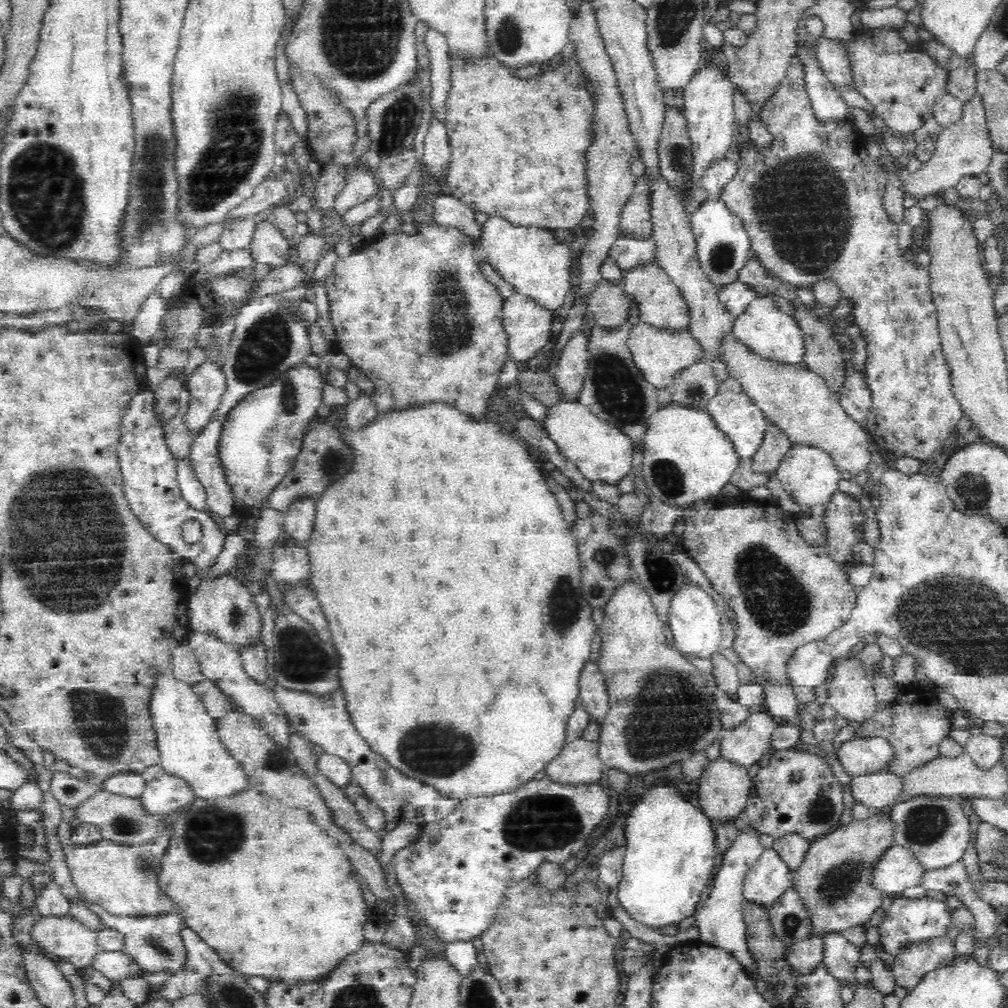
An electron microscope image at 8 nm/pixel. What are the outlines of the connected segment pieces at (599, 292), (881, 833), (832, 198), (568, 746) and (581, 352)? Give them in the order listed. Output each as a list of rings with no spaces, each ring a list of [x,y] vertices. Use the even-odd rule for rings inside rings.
[[[601,280],[597,282],[590,292],[588,309],[594,314],[594,322],[596,325],[600,326],[602,329],[606,329],[606,331],[611,331],[628,321],[630,303],[620,283],[609,285]]]
[[[873,810],[870,816],[853,817],[846,825],[840,824],[833,831],[811,841],[802,864],[797,868],[798,877],[795,878],[796,888],[802,895],[804,905],[812,915],[812,925],[815,934],[842,931],[864,925],[870,921],[871,915],[881,908],[884,899],[883,890],[875,885],[875,868],[888,849],[896,845],[896,821],[891,817],[890,810]]]
[[[792,58],[785,72],[785,78],[774,87],[772,94],[764,98],[764,103],[760,113],[767,129],[769,130],[769,142],[764,146],[759,146],[747,136],[737,138],[732,148],[732,155],[736,160],[736,170],[728,182],[720,188],[719,197],[732,209],[736,217],[742,220],[744,227],[748,231],[752,252],[755,253],[767,267],[768,270],[778,278],[790,284],[806,288],[811,288],[815,282],[822,278],[833,278],[843,290],[843,296],[854,300],[852,315],[855,317],[855,324],[861,329],[861,336],[865,336],[868,341],[867,359],[865,364],[865,375],[872,391],[873,401],[869,410],[869,416],[865,420],[866,431],[875,438],[883,437],[887,442],[886,447],[890,449],[896,457],[913,457],[917,460],[926,460],[928,456],[932,458],[936,450],[952,435],[957,432],[956,424],[963,417],[957,398],[954,396],[948,365],[942,352],[940,333],[938,328],[936,307],[928,282],[928,271],[916,269],[916,265],[909,260],[908,255],[901,255],[898,251],[897,235],[898,227],[891,224],[887,219],[886,211],[882,206],[883,196],[887,189],[890,172],[884,168],[880,160],[874,160],[866,149],[864,137],[857,128],[853,128],[852,123],[843,122],[843,119],[820,120],[816,118],[813,104],[804,81],[804,70],[796,58]]]
[[[580,738],[566,740],[560,752],[542,769],[554,782],[596,783],[603,767],[598,756],[597,741]]]
[[[579,329],[560,350],[555,370],[557,383],[567,396],[564,400],[578,400],[578,391],[582,388],[582,380],[589,364],[590,337]],[[575,393],[576,398],[572,398]]]

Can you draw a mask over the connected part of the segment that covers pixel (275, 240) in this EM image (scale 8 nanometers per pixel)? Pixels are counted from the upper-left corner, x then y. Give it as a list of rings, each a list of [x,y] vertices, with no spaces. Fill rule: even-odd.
[[[263,215],[263,220],[256,224],[250,240],[249,249],[253,260],[266,263],[269,267],[280,266],[285,262],[290,247],[289,239]]]

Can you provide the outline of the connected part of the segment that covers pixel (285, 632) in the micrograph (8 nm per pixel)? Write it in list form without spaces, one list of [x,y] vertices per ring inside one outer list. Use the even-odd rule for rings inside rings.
[[[280,610],[274,620],[273,636],[276,683],[290,690],[326,695],[341,688],[338,678],[338,652],[330,639],[318,636],[314,627],[298,614]]]

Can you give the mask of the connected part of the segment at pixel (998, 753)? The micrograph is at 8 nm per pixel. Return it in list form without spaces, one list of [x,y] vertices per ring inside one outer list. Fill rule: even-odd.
[[[985,732],[970,735],[964,749],[980,768],[989,768],[1004,756],[1002,739]]]

